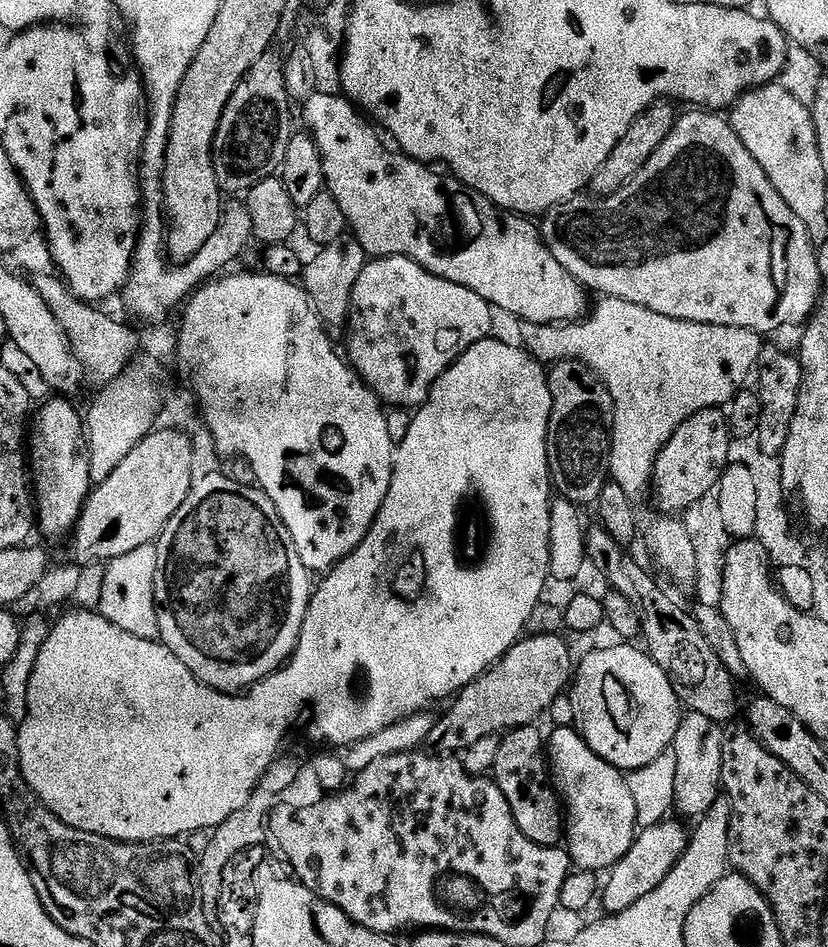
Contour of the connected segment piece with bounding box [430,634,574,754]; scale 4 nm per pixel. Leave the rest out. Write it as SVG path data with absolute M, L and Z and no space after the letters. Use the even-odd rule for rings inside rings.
M525 635L497 664L460 689L449 703L453 704L433 723L431 743L441 744L445 753L460 754L481 738L527 725L531 716L550 707L559 698L560 691L569 687L573 668L568 641L563 635Z

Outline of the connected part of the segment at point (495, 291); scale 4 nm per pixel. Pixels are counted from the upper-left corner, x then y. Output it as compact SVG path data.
M315 92L308 100L303 101L302 108L304 108L305 124L303 124L303 127L310 133L312 143L316 146L316 152L320 155L326 190L330 194L334 194L334 198L338 198L338 206L342 206L342 214L346 214L351 235L356 237L357 242L363 246L364 251L368 253L369 257L408 256L414 262L421 264L428 272L446 278L458 286L466 286L466 290L474 290L474 294L478 294L478 298L482 298L486 303L491 304L493 309L500 311L501 308L502 311L509 312L512 316L517 316L517 321L520 322L562 324L579 320L589 311L589 293L586 291L584 285L579 284L579 282L569 274L566 270L566 266L562 266L562 262L558 262L558 258L554 258L551 248L544 242L541 229L537 227L537 225L535 228L535 226L532 225L535 223L533 223L531 219L515 215L511 212L505 212L503 208L496 207L496 205L492 204L482 194L478 194L470 186L466 186L462 181L456 179L456 177L451 174L445 174L435 167L421 164L419 160L413 160L412 157L405 156L404 153L399 150L387 152L387 150L384 149L383 142L380 141L381 133L361 115L356 105L343 94L331 96L330 94Z

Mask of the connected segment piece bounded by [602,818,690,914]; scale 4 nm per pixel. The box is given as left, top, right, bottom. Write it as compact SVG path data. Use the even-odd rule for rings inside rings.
M672 818L663 822L645 827L636 836L630 850L616 865L610 869L610 877L602 888L602 904L604 900L604 912L615 914L634 906L638 898L646 898L650 890L654 890L664 881L666 874L674 870L674 866L680 861L684 849L688 847L690 836L680 824L675 824Z

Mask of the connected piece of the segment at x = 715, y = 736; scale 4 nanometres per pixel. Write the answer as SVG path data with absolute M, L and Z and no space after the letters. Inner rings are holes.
M688 712L678 726L674 751L677 754L677 774L675 775L675 811L684 816L699 818L709 812L716 800L721 799L722 750L725 729L717 721L706 718L706 714Z

